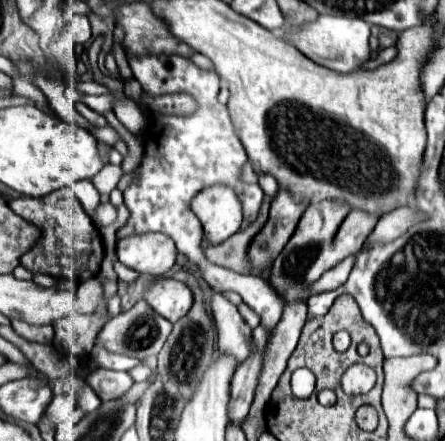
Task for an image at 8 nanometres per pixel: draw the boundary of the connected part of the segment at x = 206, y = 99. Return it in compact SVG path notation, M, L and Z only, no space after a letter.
M149 55L149 57L129 57L129 65L131 65L131 71L135 75L135 79L141 83L143 91L149 95L149 97L159 97L159 95L165 95L165 93L187 93L191 95L195 101L197 101L197 111L191 113L191 115L159 115L153 119L151 123L151 129L147 131L145 135L145 155L143 155L143 161L141 165L137 167L137 173L131 181L131 185L123 191L123 199L125 199L125 205L127 209L131 211L131 217L127 221L127 225L123 229L119 229L117 237L129 237L129 235L139 235L139 233L151 233L151 231L157 231L157 233L165 233L169 235L173 241L175 241L175 247L181 255L185 255L201 273L201 277L217 291L237 291L243 301L261 317L261 325L265 323L265 327L273 327L279 319L281 319L281 313L283 313L283 307L285 307L285 301L283 301L283 295L275 293L275 289L271 289L271 263L261 271L261 277L257 275L235 275L233 271L227 271L215 263L211 263L207 257L205 257L205 251L201 247L201 241L203 241L203 229L201 229L201 223L199 219L195 217L193 209L191 209L191 199L205 187L211 187L211 185L227 185L235 191L235 195L239 197L239 201L243 203L243 219L245 221L255 221L257 219L257 213L259 213L259 207L263 203L263 189L257 185L257 183L245 183L241 179L241 171L245 167L245 163L249 161L247 157L247 151L243 149L243 143L239 141L237 137L237 131L235 131L235 125L229 117L229 111L225 105L221 105L217 101L217 95L219 95L219 77L215 71L203 71L199 69L197 65L191 63L191 59L187 57L179 57L179 55Z

